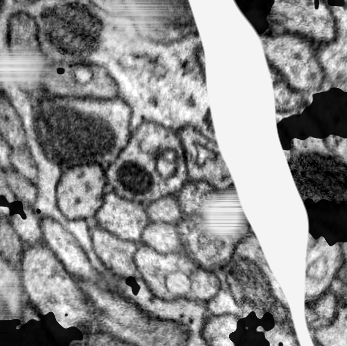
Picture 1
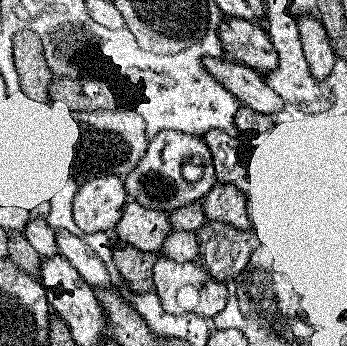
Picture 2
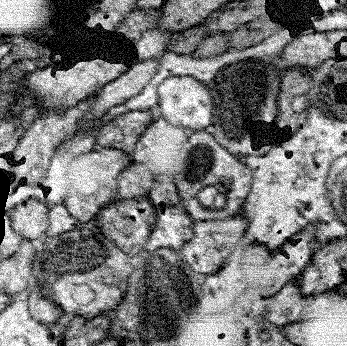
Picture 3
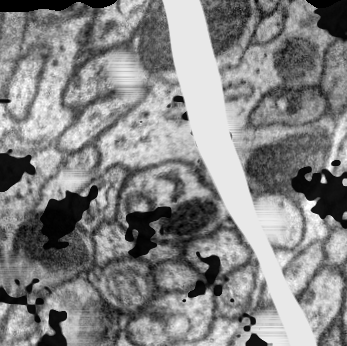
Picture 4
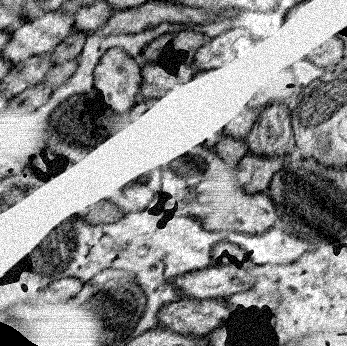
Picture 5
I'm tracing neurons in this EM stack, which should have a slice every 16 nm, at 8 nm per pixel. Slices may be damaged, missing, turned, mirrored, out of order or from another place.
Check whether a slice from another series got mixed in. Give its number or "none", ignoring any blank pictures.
none

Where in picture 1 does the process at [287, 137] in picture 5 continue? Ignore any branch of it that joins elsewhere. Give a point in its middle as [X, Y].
[208, 242]

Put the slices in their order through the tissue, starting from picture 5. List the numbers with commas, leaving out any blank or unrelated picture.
5, 3, 1, 2, 4

